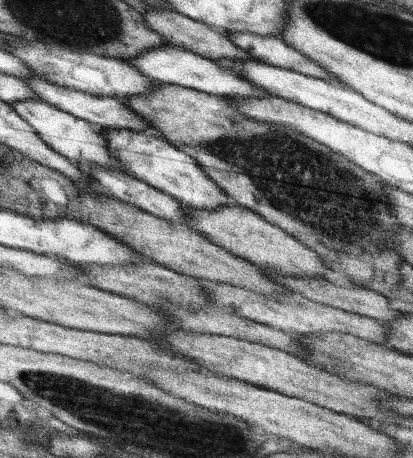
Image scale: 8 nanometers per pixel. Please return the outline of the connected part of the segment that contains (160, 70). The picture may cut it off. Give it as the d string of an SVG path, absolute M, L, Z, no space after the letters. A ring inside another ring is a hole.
M170 44L161 45L161 47L149 49L149 51L133 57L129 62L149 78L159 80L165 84L179 84L222 97L225 95L237 95L237 97L265 97L265 95L270 95L264 87L253 84L251 80L245 78L239 72L233 72L222 62L212 60L183 47L179 48Z

